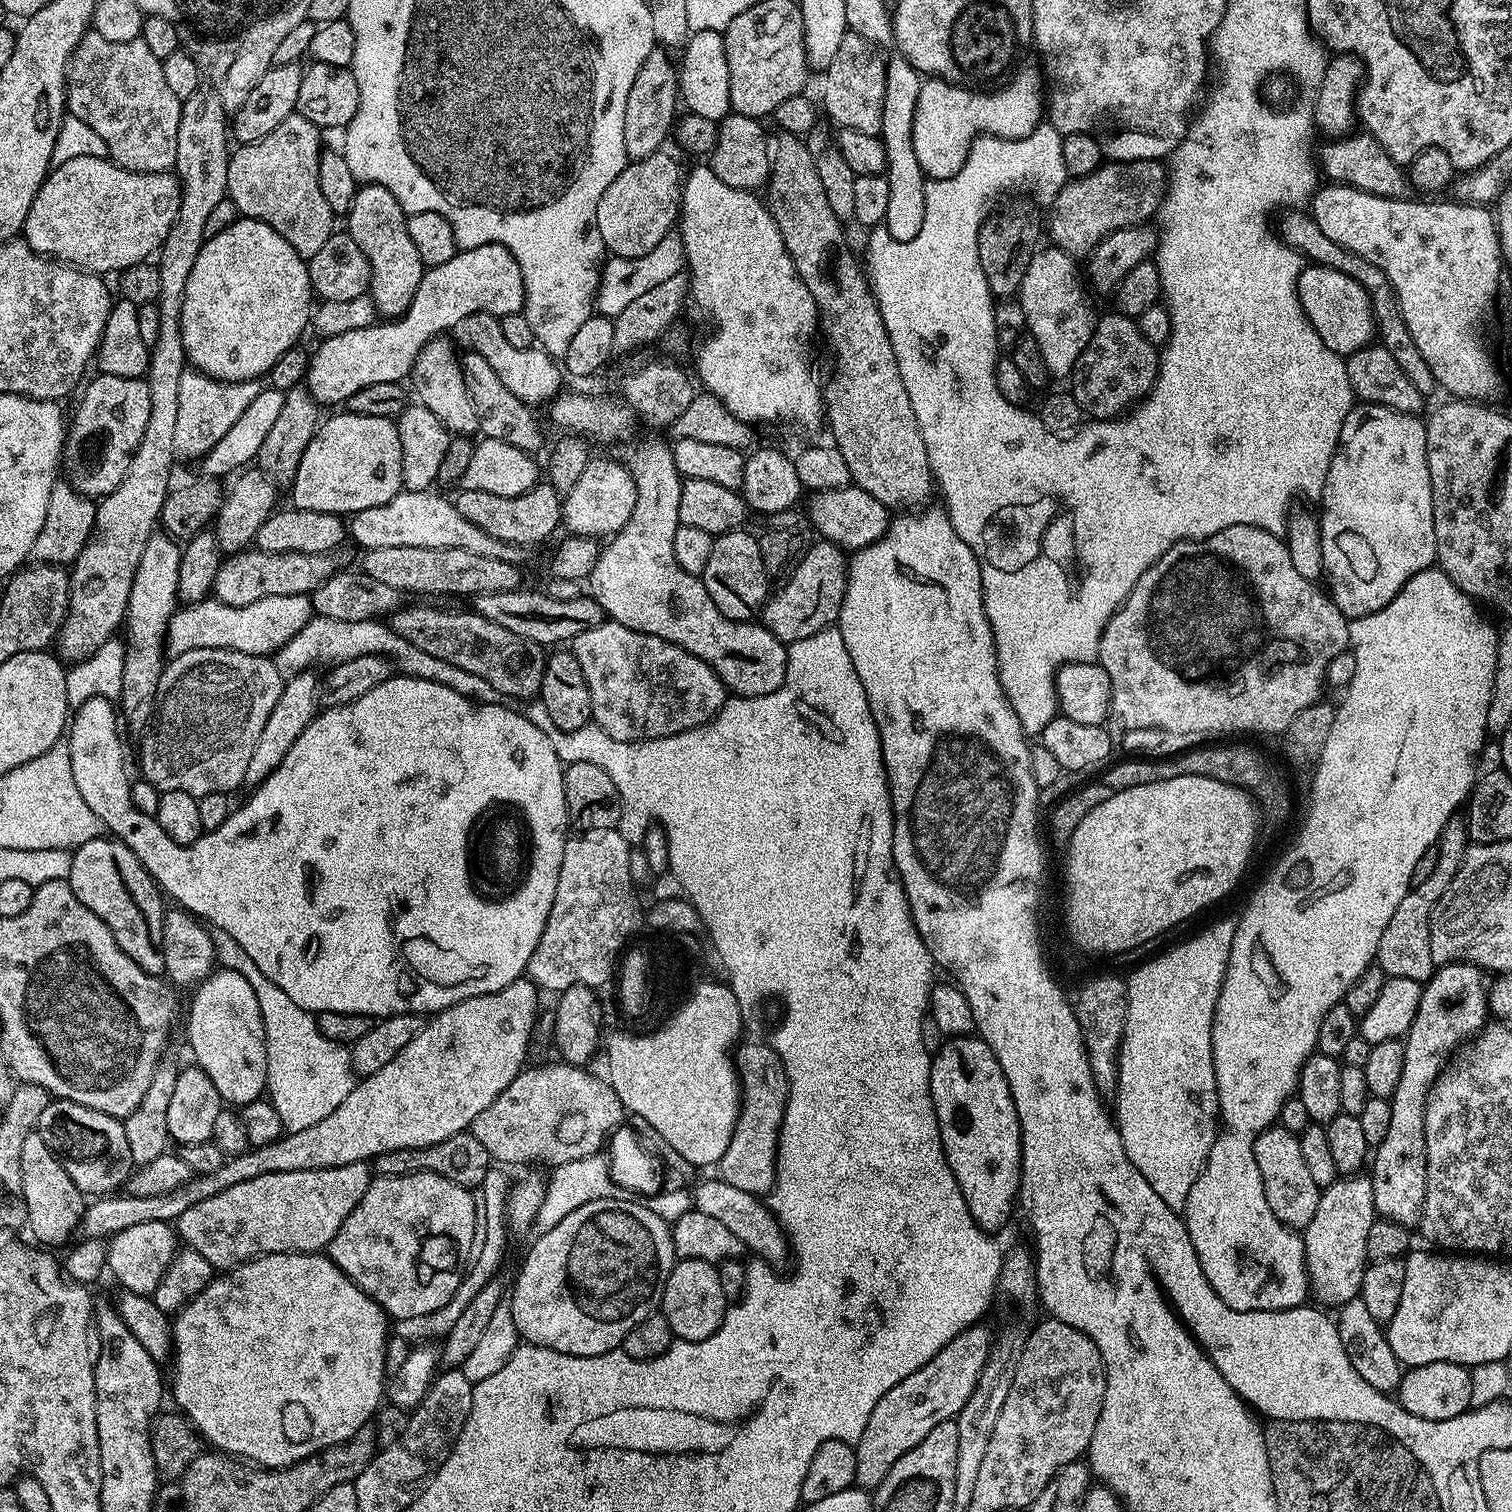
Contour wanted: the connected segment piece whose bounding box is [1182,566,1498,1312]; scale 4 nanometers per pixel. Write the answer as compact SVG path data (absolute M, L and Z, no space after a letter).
M1433 566L1414 574L1414 578L1410 578L1406 586L1402 586L1400 593L1382 610L1369 616L1349 619L1348 643L1354 654L1354 678L1343 689L1344 701L1336 708L1334 726L1330 726L1330 734L1315 761L1316 777L1312 780L1312 801L1308 804L1308 817L1288 852L1282 853L1280 861L1269 870L1264 884L1253 890L1240 921L1235 921L1230 958L1212 1023L1212 1057L1223 1131L1217 1135L1194 1186L1190 1186L1182 1215L1190 1234L1190 1242L1194 1242L1202 1274L1206 1274L1210 1286L1214 1286L1214 1294L1218 1294L1218 1298L1222 1298L1226 1306L1239 1312L1273 1312L1298 1308L1307 1301L1304 1299L1309 1299L1310 1285L1308 1267L1304 1261L1303 1235L1274 1218L1274 1210L1270 1210L1270 1202L1266 1202L1266 1190L1262 1186L1262 1174L1258 1174L1258 1162L1254 1162L1254 1142L1279 1121L1282 1106L1287 1100L1293 1099L1300 1083L1300 1072L1316 1052L1318 1026L1322 1018L1337 1004L1338 998L1344 997L1346 990L1350 990L1350 986L1354 986L1354 982L1362 978L1364 971L1373 967L1382 930L1386 930L1386 922L1390 922L1394 910L1398 910L1398 902L1402 902L1402 898L1406 898L1413 887L1412 875L1418 858L1434 847L1449 820L1457 815L1456 810L1459 806L1461 809L1472 794L1478 779L1476 755L1480 752L1480 743L1486 740L1486 714L1492 697L1498 643L1497 629L1492 629L1484 621L1483 614L1485 615L1472 597L1454 586L1454 582L1450 582L1448 575L1441 572L1439 567Z

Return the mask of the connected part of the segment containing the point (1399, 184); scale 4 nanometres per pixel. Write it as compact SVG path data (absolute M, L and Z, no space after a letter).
M1349 134L1339 139L1325 139L1325 144L1318 148L1318 168L1329 177L1329 181L1345 184L1351 188L1357 188L1363 192L1369 192L1375 196L1385 196L1391 200L1402 200L1413 191L1414 185L1408 179L1407 171L1382 146L1370 135Z

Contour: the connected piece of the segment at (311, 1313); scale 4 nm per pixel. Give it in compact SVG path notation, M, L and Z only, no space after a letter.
M275 1252L269 1256L257 1256L254 1260L247 1260L245 1264L238 1264L235 1268L225 1271L223 1274L217 1275L206 1286L206 1290L202 1290L202 1294L198 1294L188 1303L185 1308L181 1308L175 1313L172 1320L172 1359L170 1361L170 1369L172 1368L172 1386L170 1382L170 1396L176 1399L175 1407L179 1409L188 1423L203 1439L208 1439L213 1444L213 1449L219 1450L221 1453L227 1454L232 1458L243 1458L245 1461L251 1462L253 1465L262 1468L288 1468L292 1464L297 1464L300 1460L305 1460L308 1456L313 1456L315 1452L321 1452L323 1448L334 1446L338 1442L342 1442L346 1437L352 1435L357 1428L363 1428L373 1419L374 1409L377 1407L378 1401L372 1391L376 1388L376 1359L380 1356L380 1344L376 1339L380 1336L380 1327L386 1321L386 1313L383 1308L378 1307L372 1299L356 1285L353 1280L346 1278L342 1274L336 1263L332 1261L326 1254L320 1252Z

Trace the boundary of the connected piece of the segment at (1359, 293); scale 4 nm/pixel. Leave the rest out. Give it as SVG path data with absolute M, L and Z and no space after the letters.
M1312 264L1300 272L1296 289L1306 318L1314 326L1318 338L1330 346L1330 350L1347 358L1350 353L1373 343L1376 319L1372 313L1372 303L1366 290L1362 290L1354 278L1342 274L1342 270L1328 268L1325 264Z

